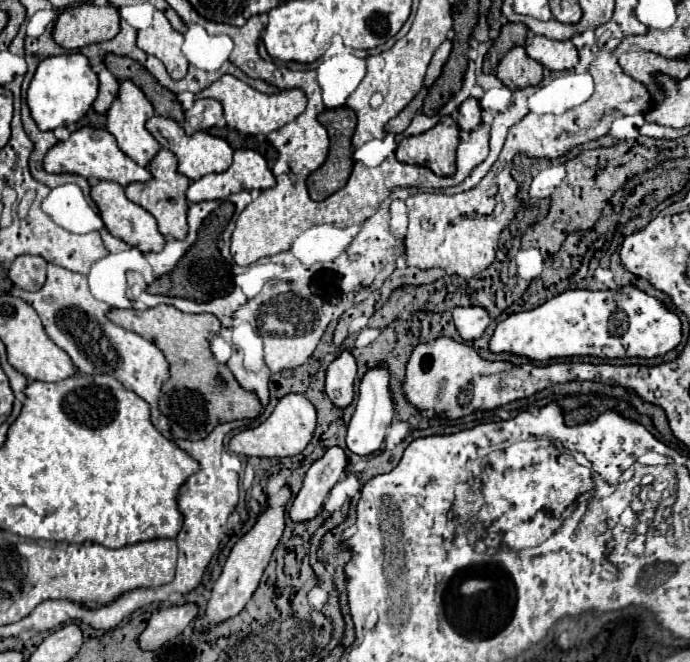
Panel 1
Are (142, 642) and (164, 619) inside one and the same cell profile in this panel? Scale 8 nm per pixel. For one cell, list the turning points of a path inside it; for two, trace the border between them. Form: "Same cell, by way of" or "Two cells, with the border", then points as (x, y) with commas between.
Same cell, by way of (154, 630)

